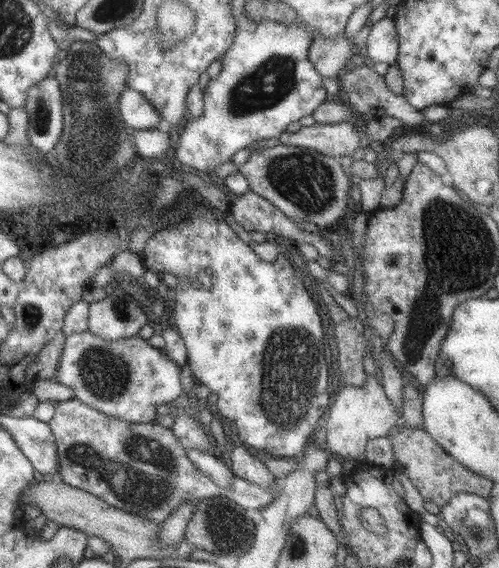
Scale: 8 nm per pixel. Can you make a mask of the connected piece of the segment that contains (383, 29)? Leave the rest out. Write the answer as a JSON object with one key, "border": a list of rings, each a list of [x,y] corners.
{"border":[[[384,17],[371,26],[366,39],[366,53],[373,63],[393,65],[397,58],[397,31],[392,18]]]}

